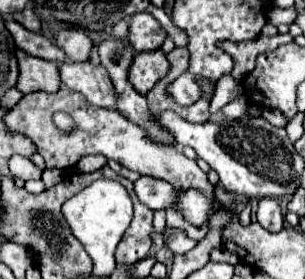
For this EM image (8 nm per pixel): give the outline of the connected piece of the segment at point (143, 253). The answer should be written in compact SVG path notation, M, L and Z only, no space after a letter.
M130 194L134 200L134 220L130 224L130 228L124 232L118 248L116 248L116 262L136 262L142 258L148 258L150 246L152 246L152 234L154 234L154 226L152 226L152 210L146 210L146 206L142 206L138 202L138 198L134 198L134 194Z

